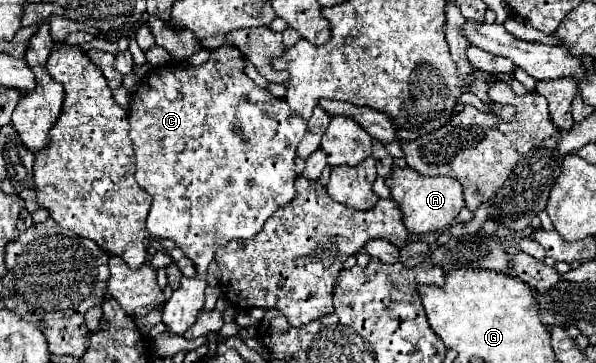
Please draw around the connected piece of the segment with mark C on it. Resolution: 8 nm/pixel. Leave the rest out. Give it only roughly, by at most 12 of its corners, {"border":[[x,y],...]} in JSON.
{"border":[[224,44],[132,92],[150,234],[196,266],[182,336],[206,268],[296,190],[306,132]]}

